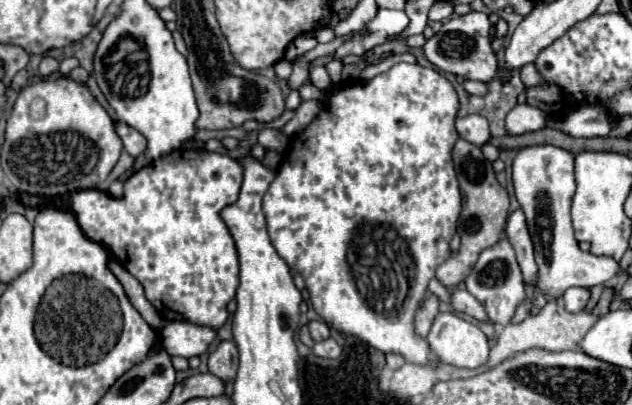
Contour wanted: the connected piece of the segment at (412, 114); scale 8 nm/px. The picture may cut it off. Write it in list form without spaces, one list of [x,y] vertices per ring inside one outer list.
[[[396,64],[388,72],[372,78],[370,82],[352,82],[340,86],[332,96],[328,106],[316,116],[312,124],[308,124],[300,134],[292,138],[290,150],[284,156],[282,166],[278,168],[278,176],[270,184],[266,196],[264,196],[264,214],[268,222],[268,234],[272,240],[272,246],[288,262],[288,266],[296,272],[302,274],[306,282],[306,290],[310,294],[312,306],[316,314],[336,328],[342,334],[360,338],[368,346],[384,352],[384,354],[400,354],[406,358],[406,362],[418,364],[418,366],[428,366],[430,364],[430,344],[426,338],[414,332],[414,314],[420,308],[428,282],[434,278],[434,272],[438,264],[442,264],[448,254],[450,254],[450,238],[456,232],[456,222],[460,216],[460,204],[462,204],[462,194],[458,188],[458,178],[452,166],[452,146],[458,138],[456,128],[454,128],[454,118],[458,112],[458,98],[452,88],[452,84],[440,76],[436,70],[418,66],[418,64]]]

